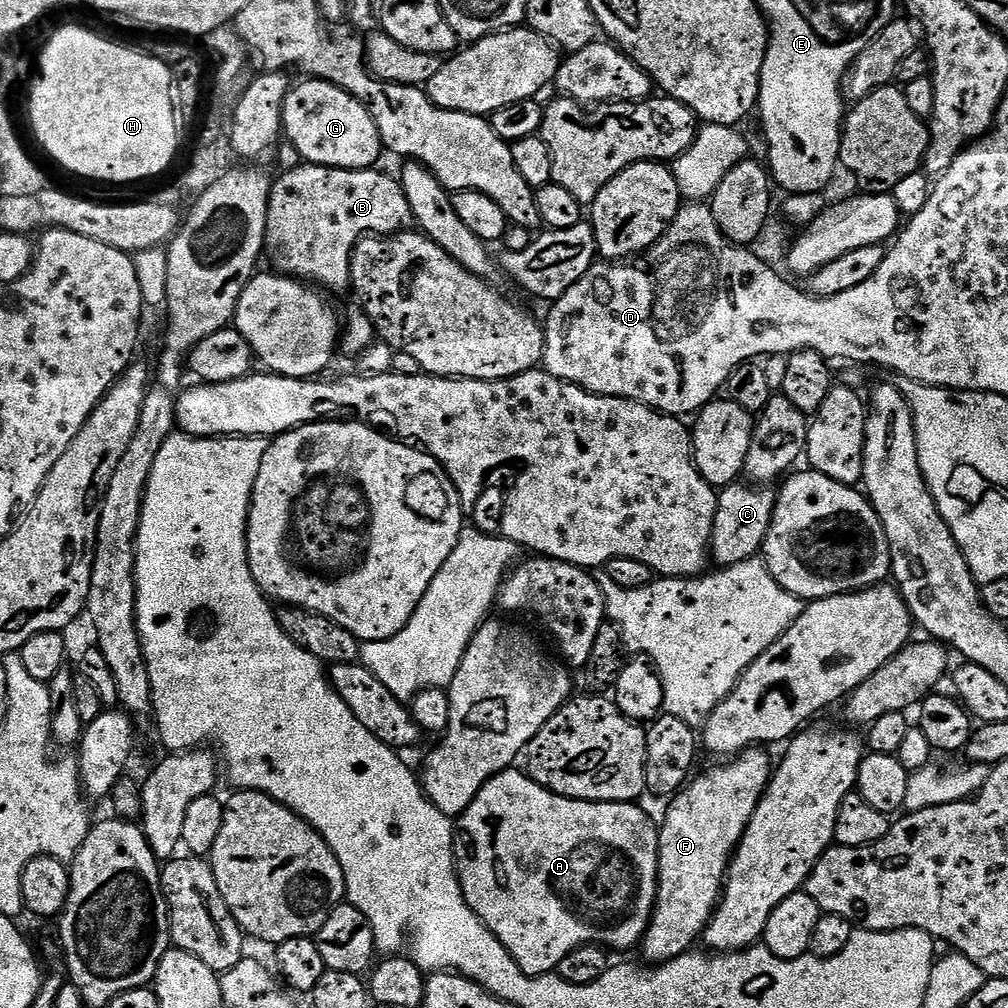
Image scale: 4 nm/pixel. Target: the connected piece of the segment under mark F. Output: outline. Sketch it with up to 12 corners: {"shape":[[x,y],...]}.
{"shape":[[763,747],[671,797],[649,965],[699,941],[774,771]]}

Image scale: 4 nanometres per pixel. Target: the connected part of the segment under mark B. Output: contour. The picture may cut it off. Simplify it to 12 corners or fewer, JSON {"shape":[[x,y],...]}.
{"shape":[[301,162],[275,177],[277,269],[348,292],[369,234],[413,227],[399,179]]}

